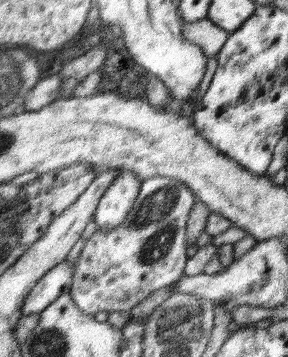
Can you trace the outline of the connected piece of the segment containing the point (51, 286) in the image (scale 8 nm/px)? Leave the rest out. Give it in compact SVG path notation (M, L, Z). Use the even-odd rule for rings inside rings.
M69 260L59 264L37 284L25 303L24 316L31 316L47 310L63 293L70 292L74 284L74 264Z

